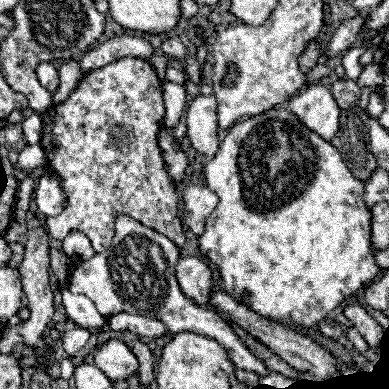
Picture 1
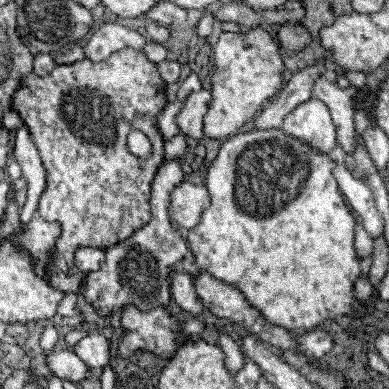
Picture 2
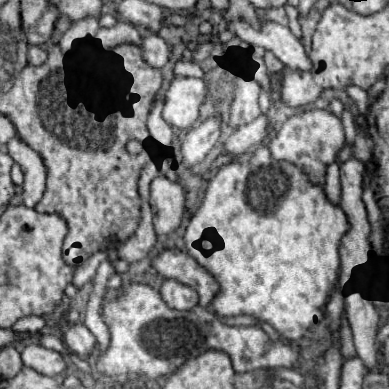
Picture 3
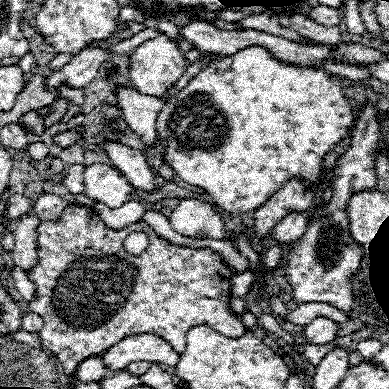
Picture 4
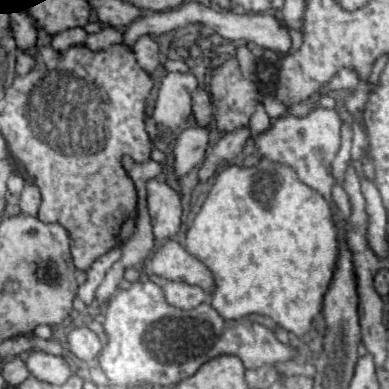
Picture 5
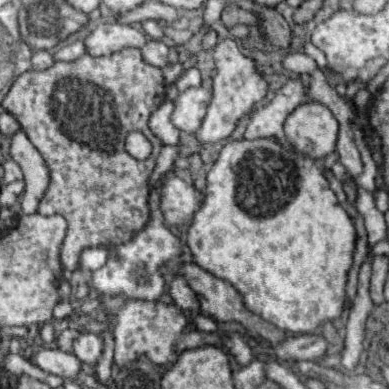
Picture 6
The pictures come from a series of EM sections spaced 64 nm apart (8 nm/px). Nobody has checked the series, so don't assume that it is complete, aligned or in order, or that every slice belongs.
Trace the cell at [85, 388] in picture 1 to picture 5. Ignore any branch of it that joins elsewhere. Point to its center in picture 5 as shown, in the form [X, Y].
[54, 370]

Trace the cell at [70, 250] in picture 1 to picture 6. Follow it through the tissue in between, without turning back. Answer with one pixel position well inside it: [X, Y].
[94, 258]

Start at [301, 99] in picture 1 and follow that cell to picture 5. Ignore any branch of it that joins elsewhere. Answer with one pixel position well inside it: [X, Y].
[310, 143]

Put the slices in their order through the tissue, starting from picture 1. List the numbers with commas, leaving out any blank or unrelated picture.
1, 2, 6, 4, 3, 5

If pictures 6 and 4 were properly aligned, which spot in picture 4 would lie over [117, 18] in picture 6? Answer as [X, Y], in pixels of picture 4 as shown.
[7, 237]

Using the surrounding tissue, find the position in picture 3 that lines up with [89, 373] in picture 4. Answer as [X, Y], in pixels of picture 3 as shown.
[0, 125]

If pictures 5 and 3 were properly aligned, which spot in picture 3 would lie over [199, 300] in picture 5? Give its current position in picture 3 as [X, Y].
[193, 300]

